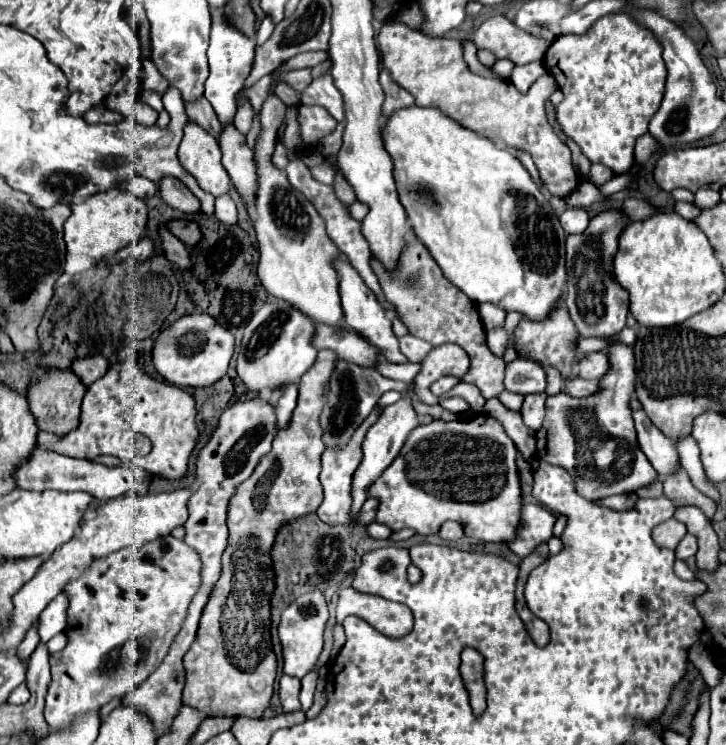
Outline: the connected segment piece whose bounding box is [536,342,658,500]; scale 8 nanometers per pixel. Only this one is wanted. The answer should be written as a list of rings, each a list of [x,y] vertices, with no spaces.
[[[612,342],[606,354],[610,366],[600,378],[600,392],[586,398],[574,398],[562,392],[548,396],[544,426],[536,432],[538,460],[564,468],[574,478],[576,492],[586,500],[600,500],[612,494],[632,494],[650,486],[658,478],[656,470],[648,464],[648,458],[636,444],[636,428],[630,410],[630,398],[636,392],[632,346]]]

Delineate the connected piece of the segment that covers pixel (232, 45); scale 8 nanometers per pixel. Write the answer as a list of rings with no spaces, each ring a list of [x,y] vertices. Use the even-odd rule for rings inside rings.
[[[214,14],[212,16],[212,32],[210,32],[210,48],[208,48],[208,62],[210,62],[210,76],[206,80],[206,90],[204,90],[204,98],[212,104],[218,120],[222,126],[232,124],[234,116],[236,116],[236,106],[234,106],[234,98],[240,92],[240,88],[244,88],[244,82],[248,78],[248,74],[252,72],[252,64],[254,64],[254,56],[256,56],[256,42],[246,38],[244,34],[236,32],[222,14]]]

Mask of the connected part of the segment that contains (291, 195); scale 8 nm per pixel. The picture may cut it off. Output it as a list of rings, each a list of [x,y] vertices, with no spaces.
[[[268,96],[262,110],[260,122],[262,132],[256,144],[258,158],[258,218],[254,220],[254,230],[258,238],[260,262],[258,262],[258,278],[268,294],[288,302],[298,312],[306,314],[316,324],[328,324],[334,328],[344,328],[344,312],[340,302],[340,278],[334,268],[338,256],[342,256],[340,248],[326,234],[326,222],[314,208],[314,204],[300,194],[300,190],[292,188],[278,168],[270,162],[274,152],[274,144],[278,140],[278,128],[284,122],[286,106],[278,96]]]

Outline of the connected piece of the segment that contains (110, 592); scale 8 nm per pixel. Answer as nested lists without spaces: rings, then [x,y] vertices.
[[[164,536],[142,548],[122,548],[104,558],[94,560],[84,574],[64,584],[62,592],[68,598],[66,628],[68,644],[50,658],[52,682],[46,694],[44,718],[50,728],[66,728],[76,714],[92,708],[102,708],[116,696],[126,696],[142,684],[164,660],[180,624],[186,616],[188,604],[200,586],[200,558],[184,540]]]

